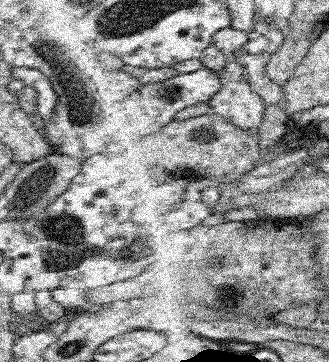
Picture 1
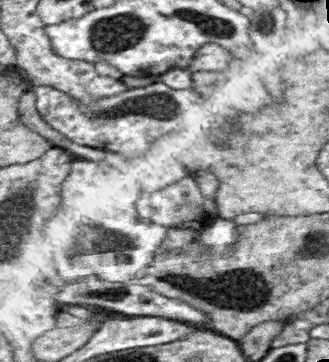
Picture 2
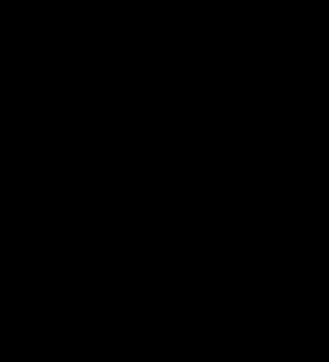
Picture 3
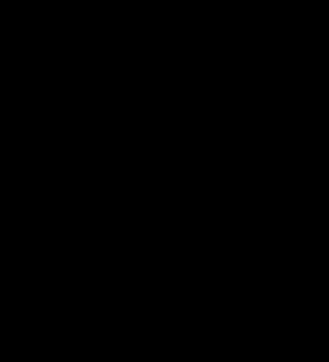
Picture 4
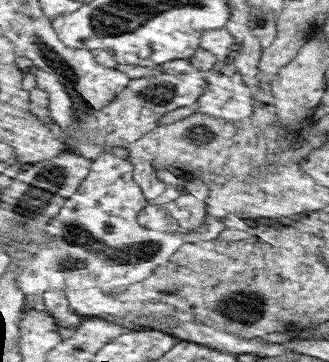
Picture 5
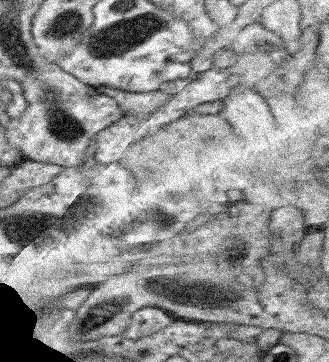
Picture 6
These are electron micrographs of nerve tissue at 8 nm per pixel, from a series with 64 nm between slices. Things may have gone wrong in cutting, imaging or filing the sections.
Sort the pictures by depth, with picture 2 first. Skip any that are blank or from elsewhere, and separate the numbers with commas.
2, 5, 1, 6

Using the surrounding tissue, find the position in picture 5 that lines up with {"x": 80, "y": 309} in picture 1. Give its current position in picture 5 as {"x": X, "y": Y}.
{"x": 88, "y": 309}

